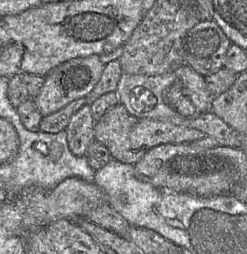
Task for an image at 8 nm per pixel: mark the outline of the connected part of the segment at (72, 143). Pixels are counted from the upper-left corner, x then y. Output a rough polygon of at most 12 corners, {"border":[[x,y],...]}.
{"border":[[83,105],[65,128],[70,151],[86,154],[94,140],[90,105]]}

